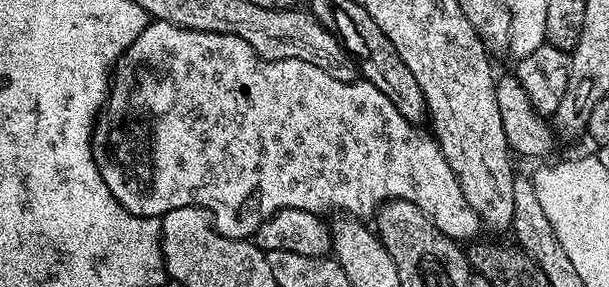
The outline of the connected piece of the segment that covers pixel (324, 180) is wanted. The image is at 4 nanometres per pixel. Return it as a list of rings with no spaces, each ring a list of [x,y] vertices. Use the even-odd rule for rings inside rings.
[[[152,20],[138,36],[138,40],[134,40],[134,44],[130,44],[127,52],[121,54],[116,62],[104,108],[100,111],[92,131],[92,158],[96,161],[96,167],[106,188],[110,188],[114,200],[118,200],[118,204],[122,204],[126,212],[139,218],[161,219],[166,212],[174,208],[200,206],[212,215],[218,233],[227,238],[251,239],[256,229],[282,208],[302,208],[306,212],[314,212],[321,216],[328,216],[331,210],[338,210],[334,212],[368,220],[381,206],[393,202],[395,198],[401,198],[422,208],[425,216],[446,236],[457,240],[472,237],[475,239],[475,234],[482,230],[478,212],[462,194],[462,184],[458,182],[454,168],[450,168],[440,143],[427,129],[416,130],[420,129],[408,122],[406,116],[402,116],[402,112],[398,112],[398,108],[394,108],[394,104],[386,100],[386,96],[382,96],[382,92],[378,92],[378,88],[374,88],[369,82],[334,80],[334,76],[322,72],[322,68],[314,68],[314,64],[306,64],[306,60],[272,62],[268,58],[259,58],[254,48],[250,48],[250,44],[246,44],[246,40],[238,36],[187,30],[169,22]],[[128,114],[132,114],[132,130],[124,130]]]

